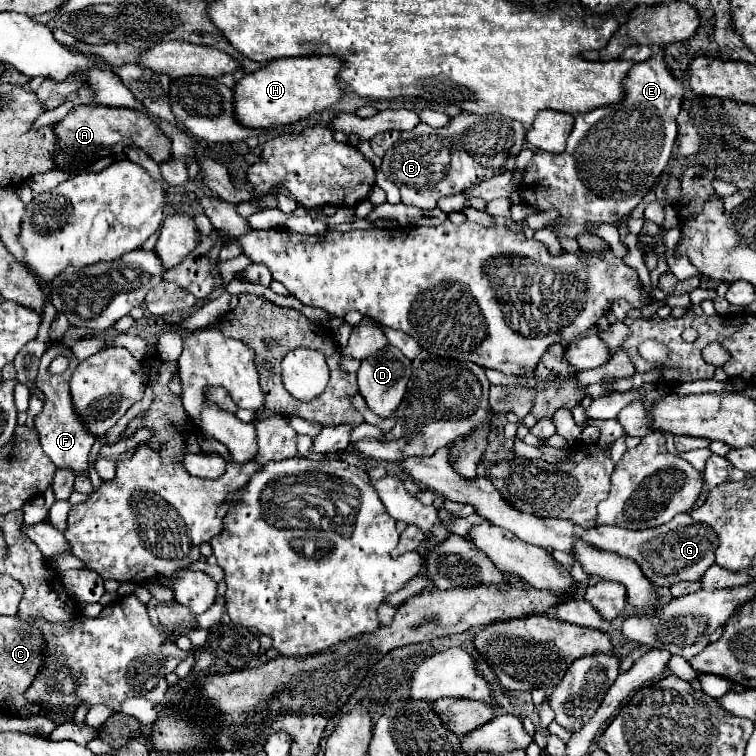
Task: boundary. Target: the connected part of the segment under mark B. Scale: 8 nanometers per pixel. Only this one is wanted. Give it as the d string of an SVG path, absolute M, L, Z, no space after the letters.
M458 115L442 129L426 123L402 133L398 143L382 157L380 171L400 189L402 203L434 209L442 197L464 193L474 183L514 169L514 159L524 147L522 123L502 115Z

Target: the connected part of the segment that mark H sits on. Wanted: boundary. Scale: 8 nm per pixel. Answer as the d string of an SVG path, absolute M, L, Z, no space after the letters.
M290 57L290 59L278 59L278 61L270 61L266 67L242 75L236 85L234 85L234 115L238 115L238 123L242 123L244 127L250 129L272 129L276 125L292 125L300 119L306 119L312 113L324 111L330 105L334 105L340 95L340 83L336 79L338 71L340 71L342 63L336 57Z

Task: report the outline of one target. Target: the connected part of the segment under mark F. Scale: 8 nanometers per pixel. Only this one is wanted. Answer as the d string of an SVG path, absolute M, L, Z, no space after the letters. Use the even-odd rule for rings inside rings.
M52 343L48 347L48 351L42 355L40 359L40 367L38 367L38 377L36 377L36 385L38 389L44 393L44 409L40 411L40 415L34 419L34 425L38 429L38 435L40 435L40 443L42 443L42 449L44 453L50 457L50 461L58 467L58 469L70 469L76 477L78 475L86 475L88 473L88 453L90 453L90 447L94 445L96 437L90 435L82 423L78 421L78 415L74 413L74 407L72 407L72 399L70 399L70 387L68 387L68 379L72 375L72 371L76 369L78 361L72 357L70 349L62 343ZM56 357L66 357L70 361L68 369L62 373L62 375L52 375L48 371L50 363L56 359Z

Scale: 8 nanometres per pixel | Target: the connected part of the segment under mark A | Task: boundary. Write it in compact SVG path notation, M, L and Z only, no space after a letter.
M78 105L70 111L58 125L54 125L56 149L54 149L54 169L78 175L90 169L102 157L114 157L128 147L138 147L146 151L156 163L170 159L170 139L158 131L148 115L132 109L108 109L96 105Z

